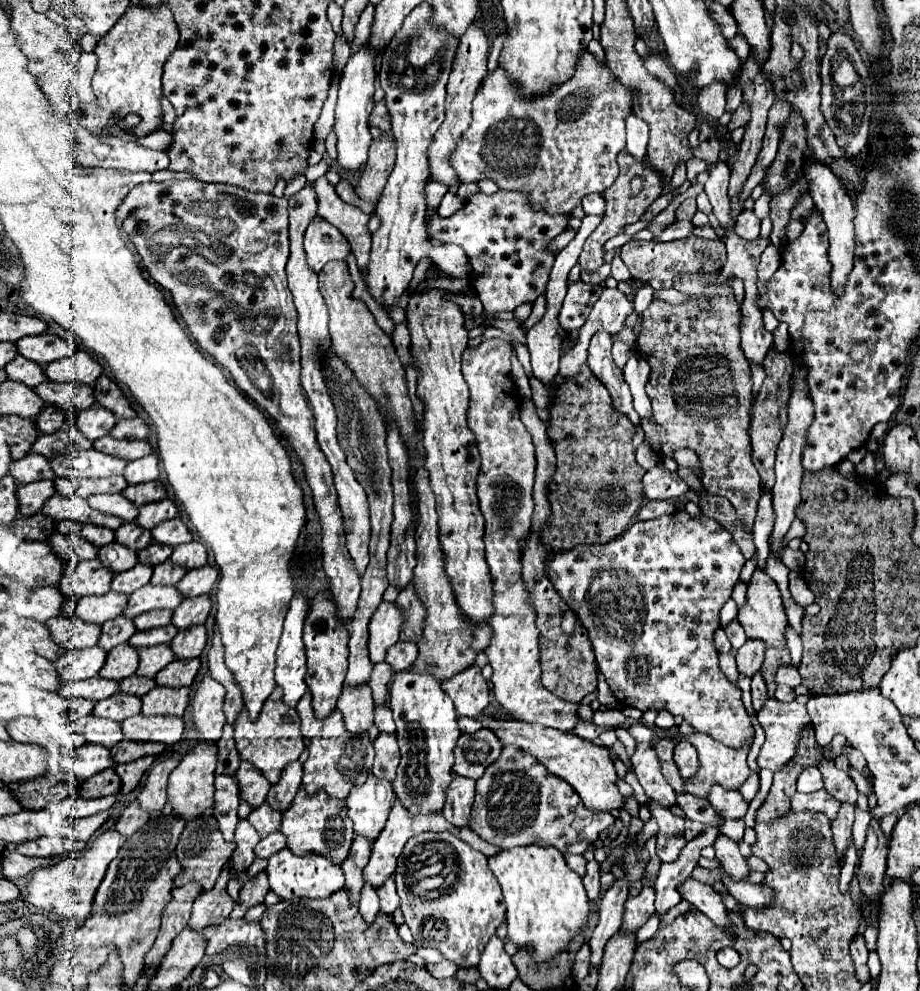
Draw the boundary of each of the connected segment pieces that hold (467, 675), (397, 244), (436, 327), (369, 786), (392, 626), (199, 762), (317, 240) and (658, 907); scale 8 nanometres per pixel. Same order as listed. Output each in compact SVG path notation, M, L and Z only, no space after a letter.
M475 665L447 679L443 691L451 697L457 717L477 717L489 705L489 685Z
M417 5L407 15L407 21L381 57L379 81L385 91L385 103L393 121L391 131L397 141L397 161L377 201L375 215L379 217L379 229L373 233L371 265L361 277L367 283L369 293L383 307L395 305L397 299L407 291L413 271L423 257L431 257L439 269L453 277L469 277L471 273L471 263L459 245L435 246L425 229L425 187L431 183L427 147L443 123L445 85L457 45L459 41L451 41L451 37L435 33L435 29L431 29L431 9L427 9L427 5Z
M425 291L419 295L413 295L409 299L407 317L409 317L409 329L411 329L411 351L415 357L415 365L423 369L423 377L419 379L419 397L425 401L425 419L421 421L423 427L423 443L427 449L425 469L429 471L429 485L435 493L437 503L437 515L439 515L439 541L445 555L445 573L449 577L455 603L459 605L463 617L467 617L471 623L487 623L487 619L495 613L493 609L493 577L489 573L489 565L485 561L485 545L483 545L483 515L479 509L477 499L477 475L481 465L481 455L477 451L477 441L471 429L467 427L467 407L469 407L469 387L461 375L461 353L467 349L467 329L465 329L465 317L457 309L457 305L451 305L451 301L443 301L445 291Z
M373 775L367 777L365 785L351 789L345 803L349 819L353 821L355 835L361 835L373 843L387 821L393 799L391 783L379 781Z
M383 601L369 623L369 659L373 665L385 661L387 649L399 641L401 625L401 609L397 609L393 603Z
M195 745L195 749L181 759L177 769L169 777L167 785L167 803L173 809L173 815L183 821L193 821L203 817L213 805L213 779L217 763L217 745Z
M315 215L305 231L305 251L309 267L319 273L325 263L335 259L343 261L347 255L351 255L349 249L351 247L347 245L343 233L339 233L339 229L335 229L323 217Z
M707 827L707 831L699 837L695 837L693 841L689 841L685 845L685 849L681 851L679 859L671 865L661 865L659 877L655 881L655 913L659 915L659 921L663 919L663 915L673 909L679 901L681 895L677 891L679 883L683 883L691 871L697 867L697 859L701 857L699 851L707 845L715 843L715 837L719 835L719 831L715 827Z

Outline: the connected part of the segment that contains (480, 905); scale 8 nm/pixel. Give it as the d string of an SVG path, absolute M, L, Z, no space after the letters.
M449 831L433 833L433 837L437 843L435 853L453 859L453 863L455 863L453 871L457 875L457 881L449 887L449 893L445 891L437 899L417 897L413 893L413 889L407 885L405 863L403 863L403 859L409 857L409 851L423 849L419 845L425 841L419 841L421 837L413 837L411 841L407 841L407 845L403 849L405 853L401 855L401 861L399 861L399 869L395 871L397 893L401 897L401 913L405 917L405 923L409 925L417 945L433 947L433 949L441 951L441 955L447 961L453 961L455 965L459 965L459 969L477 967L487 941L497 931L497 927L505 921L507 907L505 907L501 889L499 889L499 883L495 881L495 875L491 873L491 869L487 865L487 857L483 853L475 851L473 847L469 847L467 843L463 843L459 837L455 837Z

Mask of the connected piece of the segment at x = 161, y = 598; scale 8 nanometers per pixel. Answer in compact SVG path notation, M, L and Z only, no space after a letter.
M145 585L129 595L129 605L123 615L133 619L151 609L175 609L183 599L185 595L173 585Z

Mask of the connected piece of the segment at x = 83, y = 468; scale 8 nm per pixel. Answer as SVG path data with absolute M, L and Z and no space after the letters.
M97 449L71 451L51 459L51 469L57 477L109 477L121 475L127 461L101 453Z

